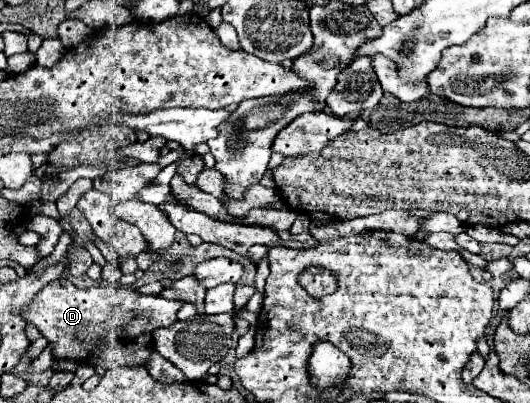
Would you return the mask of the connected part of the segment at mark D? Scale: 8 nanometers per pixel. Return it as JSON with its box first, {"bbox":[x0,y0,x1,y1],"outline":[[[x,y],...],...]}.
{"bbox":[20,278,182,368],"outline":[[[58,278],[44,286],[32,302],[26,306],[26,310],[20,310],[20,314],[26,324],[34,324],[40,334],[48,340],[48,346],[52,348],[52,356],[58,360],[76,360],[78,364],[90,364],[90,366],[102,366],[102,368],[118,368],[118,366],[146,366],[150,358],[150,348],[154,344],[152,332],[156,328],[172,326],[178,318],[178,310],[182,308],[182,302],[166,300],[162,296],[146,296],[138,294],[132,288],[124,286],[94,286],[94,288],[76,288],[70,280]]]}

